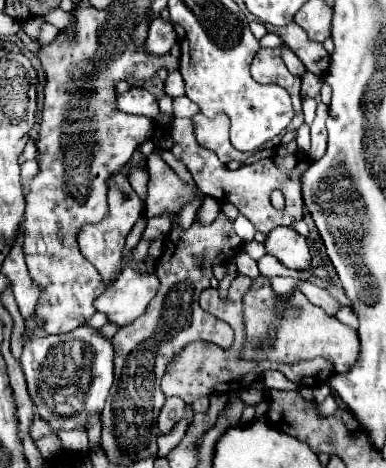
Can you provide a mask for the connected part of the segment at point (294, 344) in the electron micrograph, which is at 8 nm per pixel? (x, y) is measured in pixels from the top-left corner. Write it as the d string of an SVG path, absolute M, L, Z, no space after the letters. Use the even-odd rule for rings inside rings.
M259 276L251 282L249 292L243 296L243 310L245 310L245 330L247 330L247 342L241 352L243 358L247 360L257 360L261 362L271 360L271 362L301 362L301 360L311 360L311 358L325 358L333 364L335 372L349 372L349 368L355 364L357 354L359 354L359 336L353 328L341 324L337 318L327 316L319 306L313 306L307 296L299 290L293 288L289 300L279 308L275 300L275 292L269 284L267 278ZM273 336L273 342L269 348L263 348L263 338Z

